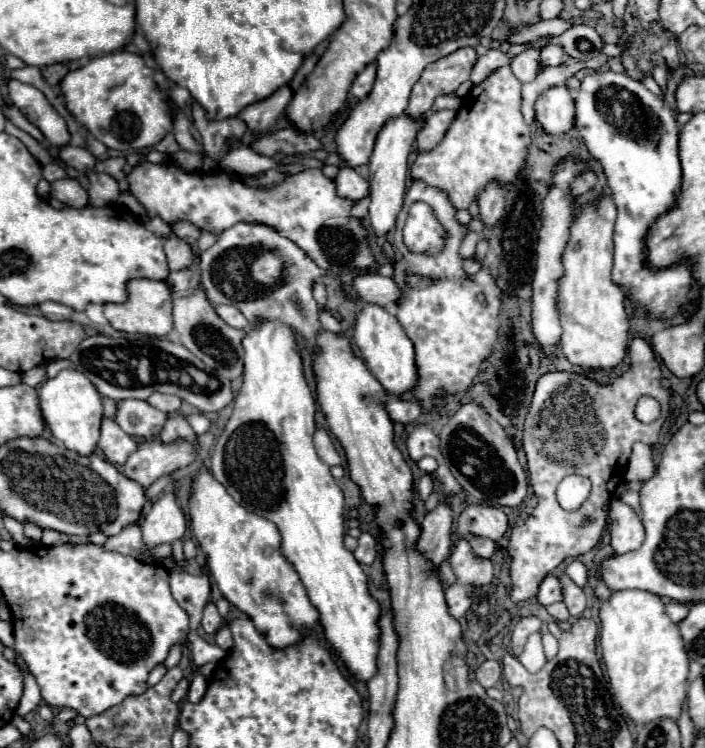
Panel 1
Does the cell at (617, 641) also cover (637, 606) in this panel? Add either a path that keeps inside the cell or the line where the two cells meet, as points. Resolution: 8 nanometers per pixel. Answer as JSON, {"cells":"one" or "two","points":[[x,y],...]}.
{"cells":"one","points":[[638,629]]}

